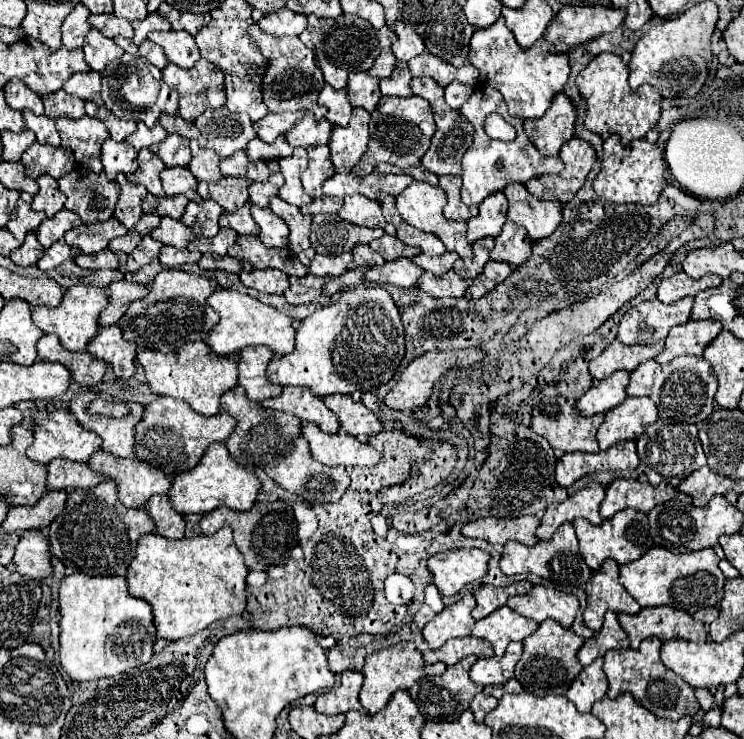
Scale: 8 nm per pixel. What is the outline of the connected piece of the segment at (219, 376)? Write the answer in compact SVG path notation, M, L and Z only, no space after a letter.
M206 340L186 342L178 352L162 354L156 350L144 350L136 356L138 364L146 372L146 380L150 390L160 396L170 396L188 402L198 414L212 416L220 410L220 396L238 384L238 358L240 354L234 352L230 356L214 354Z

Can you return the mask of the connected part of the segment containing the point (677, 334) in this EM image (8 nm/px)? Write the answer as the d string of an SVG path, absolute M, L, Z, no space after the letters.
M690 320L682 326L676 326L666 336L666 348L654 358L658 364L668 364L670 360L690 354L702 356L704 348L722 332L722 324L716 320Z

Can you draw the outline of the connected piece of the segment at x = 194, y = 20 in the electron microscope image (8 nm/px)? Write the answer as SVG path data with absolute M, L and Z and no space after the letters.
M166 2L160 4L158 12L164 14L164 18L170 20L174 30L188 30L190 34L196 34L200 28L204 28L208 24L208 16L196 16L196 14L190 14L190 12L178 12L172 6L168 6Z

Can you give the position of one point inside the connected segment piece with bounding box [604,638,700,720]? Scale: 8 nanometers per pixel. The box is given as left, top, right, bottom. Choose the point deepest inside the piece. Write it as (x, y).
(640, 672)

